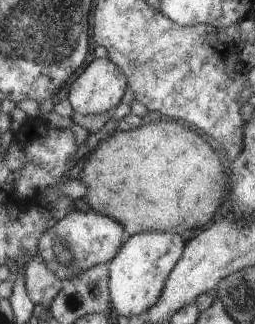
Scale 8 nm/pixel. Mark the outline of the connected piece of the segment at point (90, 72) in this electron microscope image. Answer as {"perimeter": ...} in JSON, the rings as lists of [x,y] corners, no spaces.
{"perimeter":[[[108,58],[91,61],[73,81],[69,103],[83,116],[114,111],[126,93],[127,79]]]}

